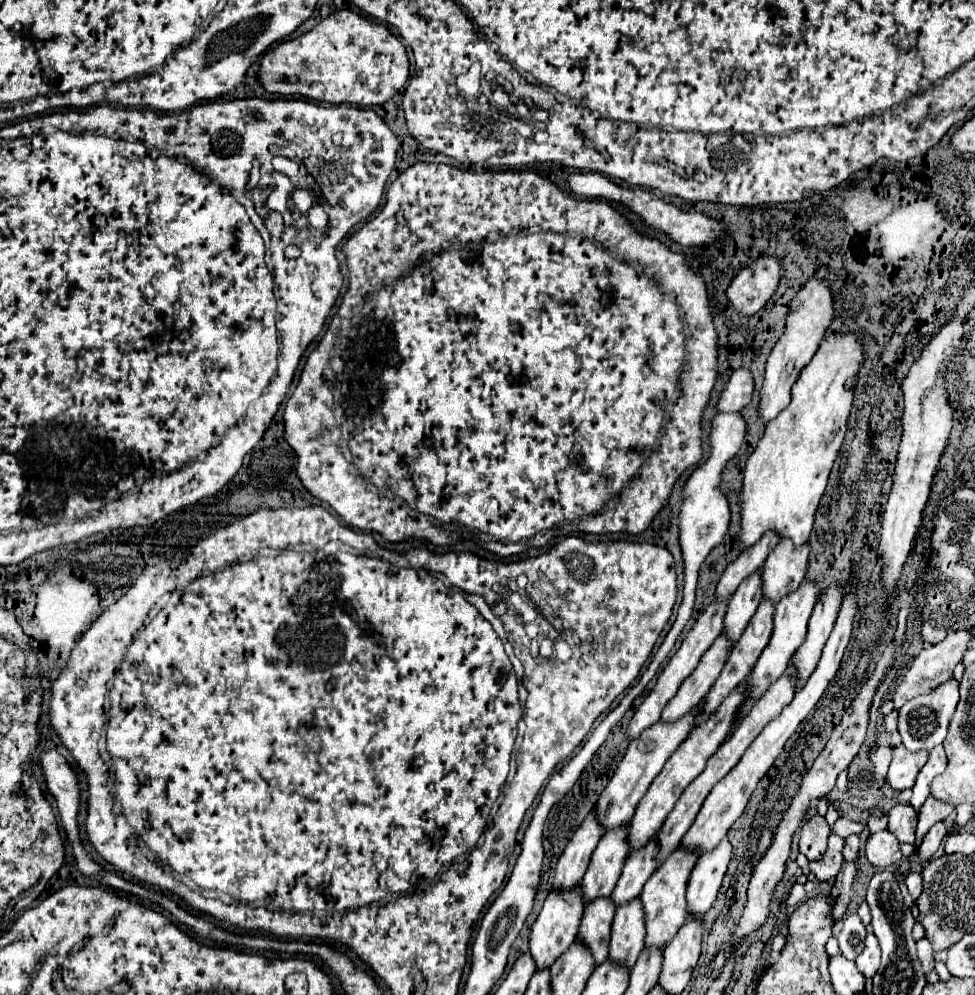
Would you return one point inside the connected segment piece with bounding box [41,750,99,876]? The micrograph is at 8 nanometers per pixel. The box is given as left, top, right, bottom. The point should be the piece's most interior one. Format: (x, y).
(61, 780)

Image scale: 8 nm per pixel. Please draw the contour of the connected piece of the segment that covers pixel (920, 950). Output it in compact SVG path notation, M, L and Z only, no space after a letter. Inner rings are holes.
M921 938L917 942L917 954L919 954L919 960L923 964L923 970L931 972L933 966L935 966L935 958L933 958L935 952L933 952L933 946L931 946L931 942L927 938Z

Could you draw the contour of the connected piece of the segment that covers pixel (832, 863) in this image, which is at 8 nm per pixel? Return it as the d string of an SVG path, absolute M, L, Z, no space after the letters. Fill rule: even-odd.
M837 834L829 836L829 846L827 846L825 856L821 860L809 864L809 868L817 876L817 880L831 882L831 884L835 882L835 878L841 872L841 864L843 864L843 856L841 856L843 846L845 846L845 840L841 836L837 836Z

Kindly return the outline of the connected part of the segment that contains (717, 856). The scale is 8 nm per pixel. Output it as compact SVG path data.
M725 836L717 848L713 848L711 852L705 852L689 878L689 886L687 886L687 908L689 914L703 918L703 914L711 908L713 900L717 898L717 892L721 888L723 876L727 872L727 864L731 860L733 854L733 846L729 842L729 838Z

